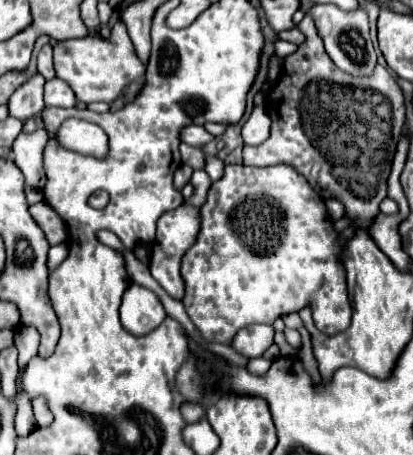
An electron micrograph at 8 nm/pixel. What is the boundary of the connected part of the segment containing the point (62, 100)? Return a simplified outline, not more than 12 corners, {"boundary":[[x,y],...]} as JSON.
{"boundary":[[52,78],[44,86],[46,106],[72,108],[76,96],[66,82]]}

